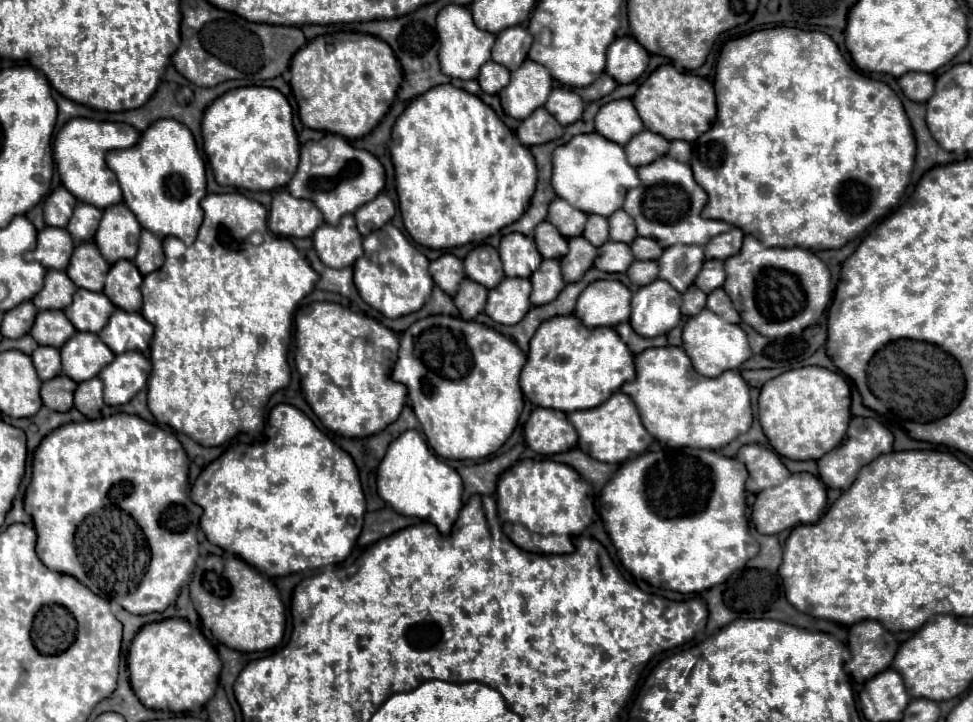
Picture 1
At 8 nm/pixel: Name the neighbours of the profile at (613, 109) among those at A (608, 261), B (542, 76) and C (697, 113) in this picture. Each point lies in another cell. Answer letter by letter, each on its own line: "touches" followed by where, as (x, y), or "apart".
A: apart
B: apart
C: touches (638, 113)

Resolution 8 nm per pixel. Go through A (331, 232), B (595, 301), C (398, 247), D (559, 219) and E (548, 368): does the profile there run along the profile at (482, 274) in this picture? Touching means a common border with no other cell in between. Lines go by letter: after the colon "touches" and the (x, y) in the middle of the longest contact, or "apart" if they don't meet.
A: apart
B: apart
C: apart
D: apart
E: apart

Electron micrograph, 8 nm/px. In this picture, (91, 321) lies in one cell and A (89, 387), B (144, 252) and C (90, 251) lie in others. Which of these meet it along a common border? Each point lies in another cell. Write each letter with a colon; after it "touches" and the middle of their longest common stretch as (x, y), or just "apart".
A: apart
B: apart
C: touches (90, 290)

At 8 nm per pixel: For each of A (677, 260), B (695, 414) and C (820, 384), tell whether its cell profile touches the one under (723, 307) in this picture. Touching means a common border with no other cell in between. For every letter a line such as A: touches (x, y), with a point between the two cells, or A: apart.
A: apart
B: apart
C: apart

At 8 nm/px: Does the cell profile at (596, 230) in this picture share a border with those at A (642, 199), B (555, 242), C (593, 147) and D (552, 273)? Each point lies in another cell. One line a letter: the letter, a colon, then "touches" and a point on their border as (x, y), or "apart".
A: apart
B: apart
C: touches (598, 215)
D: apart

